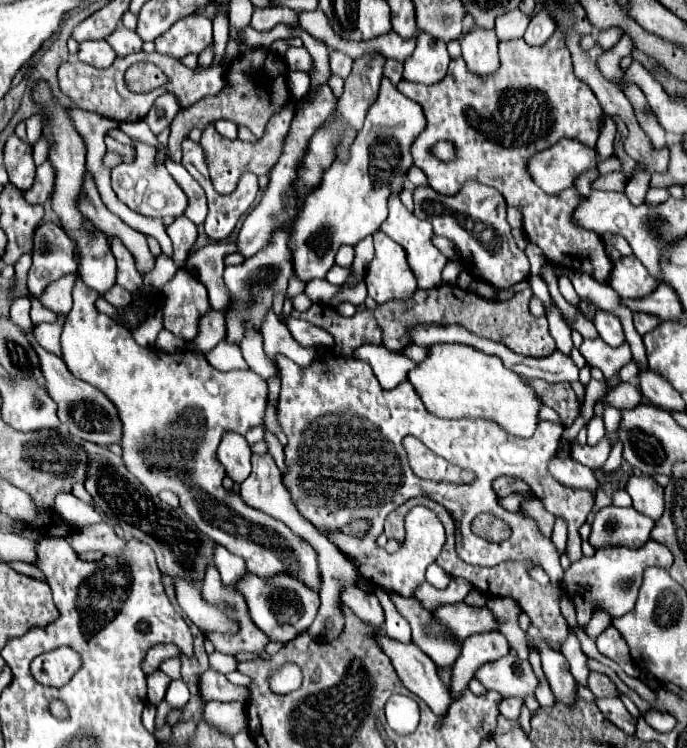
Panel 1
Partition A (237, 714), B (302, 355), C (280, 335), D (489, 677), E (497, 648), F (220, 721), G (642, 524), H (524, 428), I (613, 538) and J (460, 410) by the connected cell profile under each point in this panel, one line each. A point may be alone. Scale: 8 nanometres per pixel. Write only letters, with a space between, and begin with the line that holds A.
A F
B C
D
E
G I
H J

